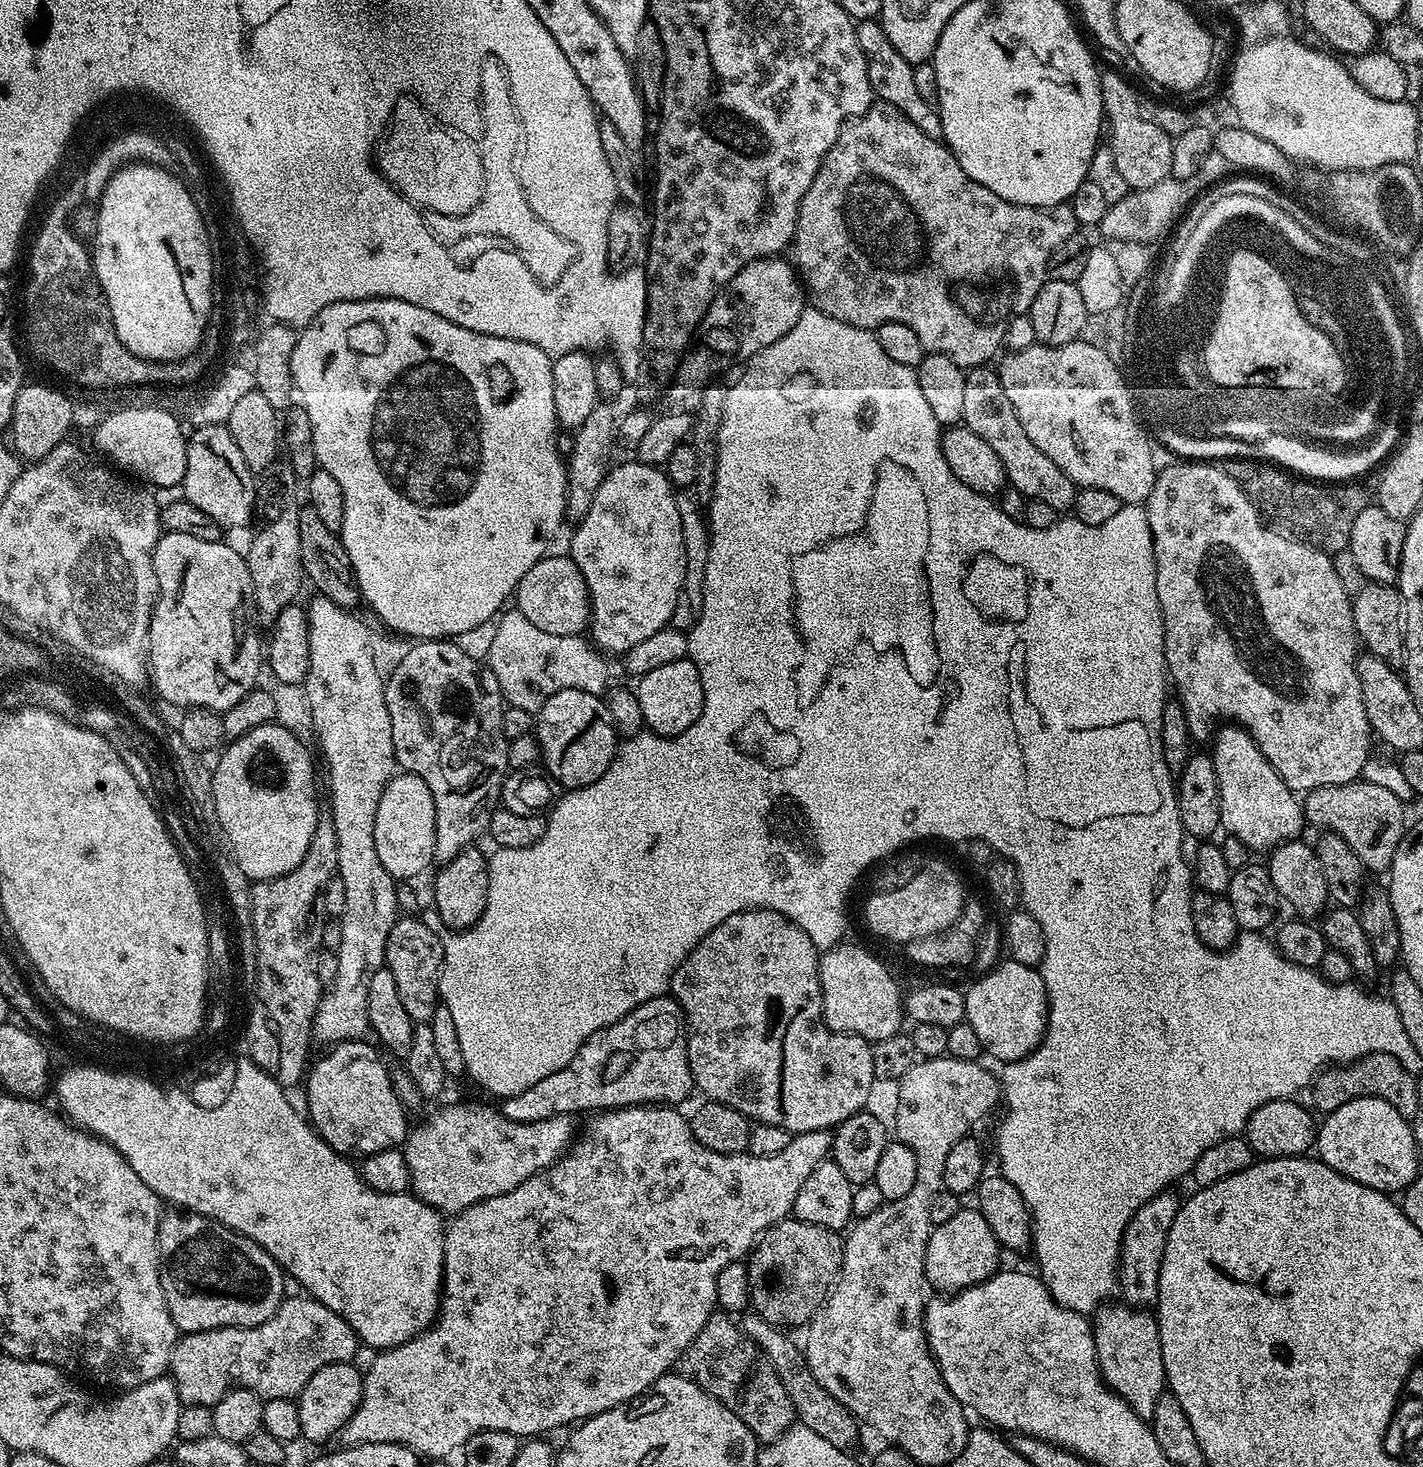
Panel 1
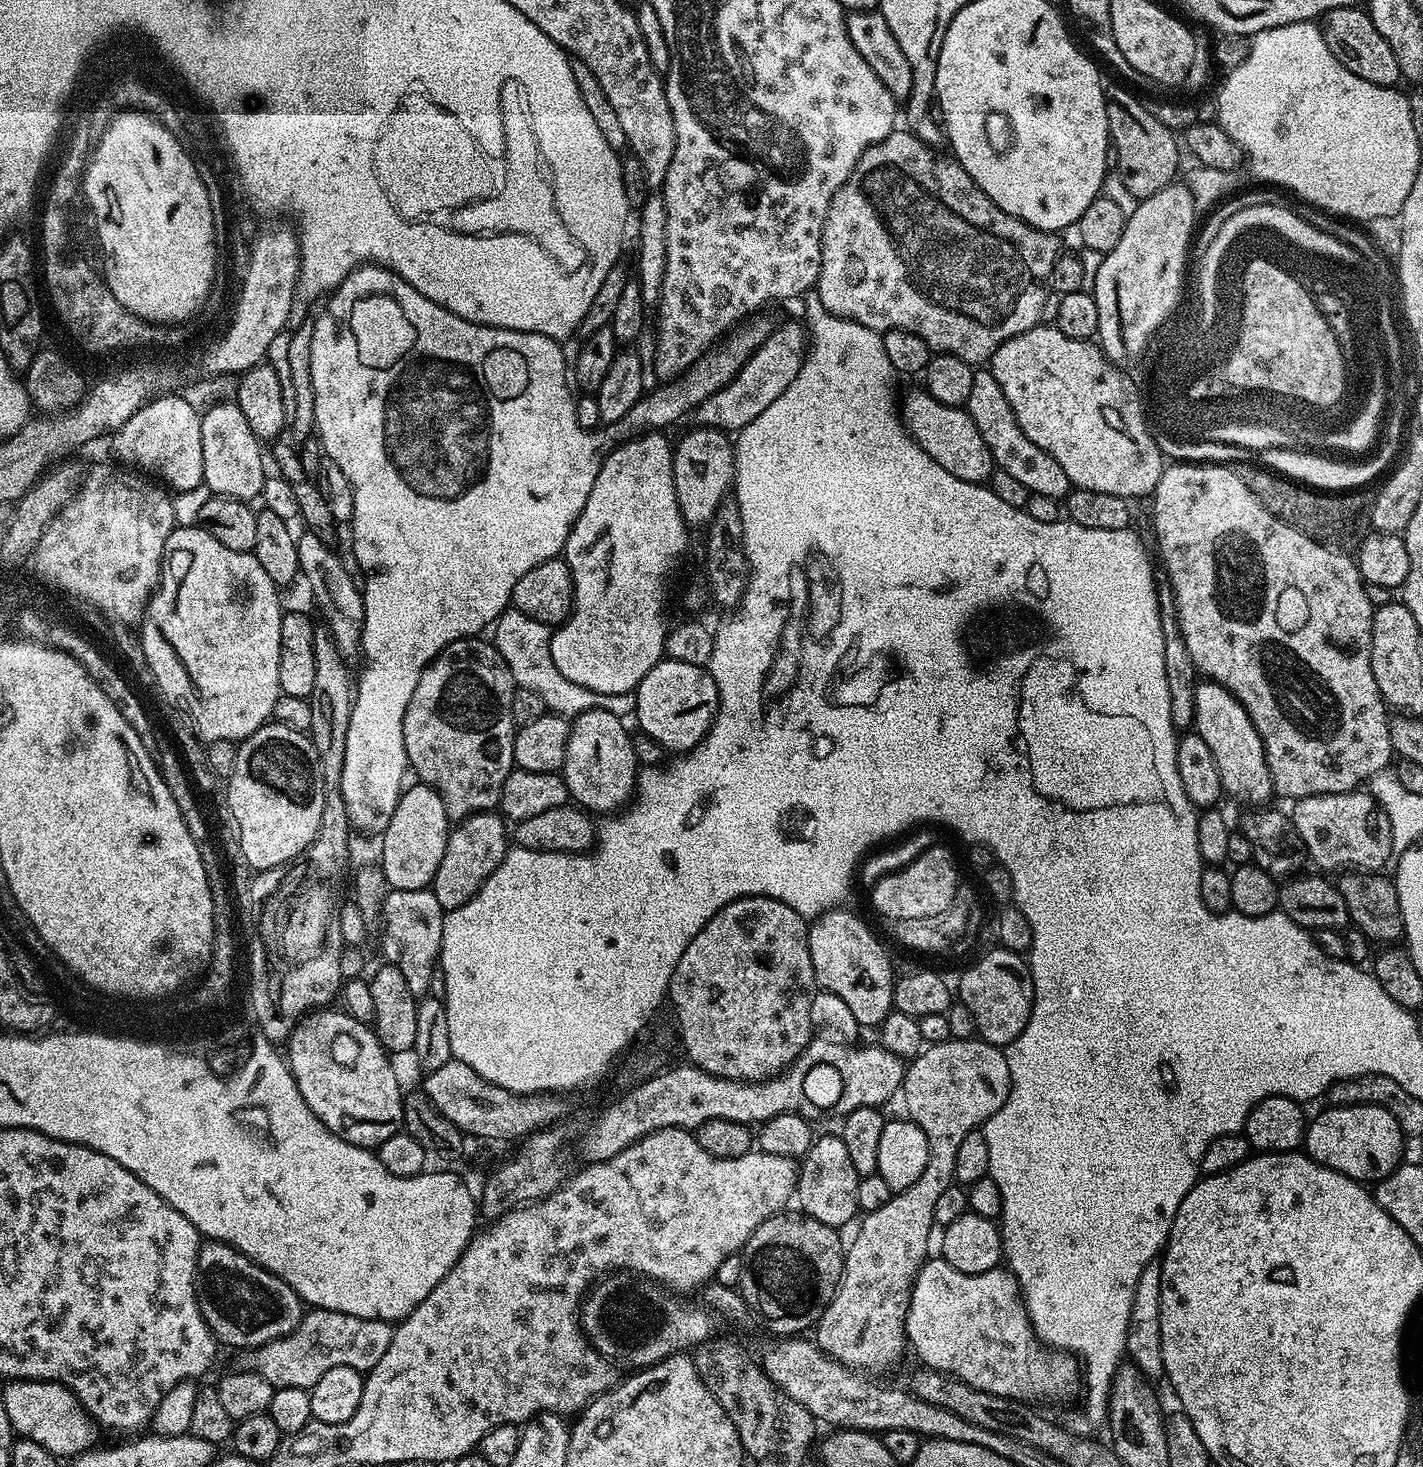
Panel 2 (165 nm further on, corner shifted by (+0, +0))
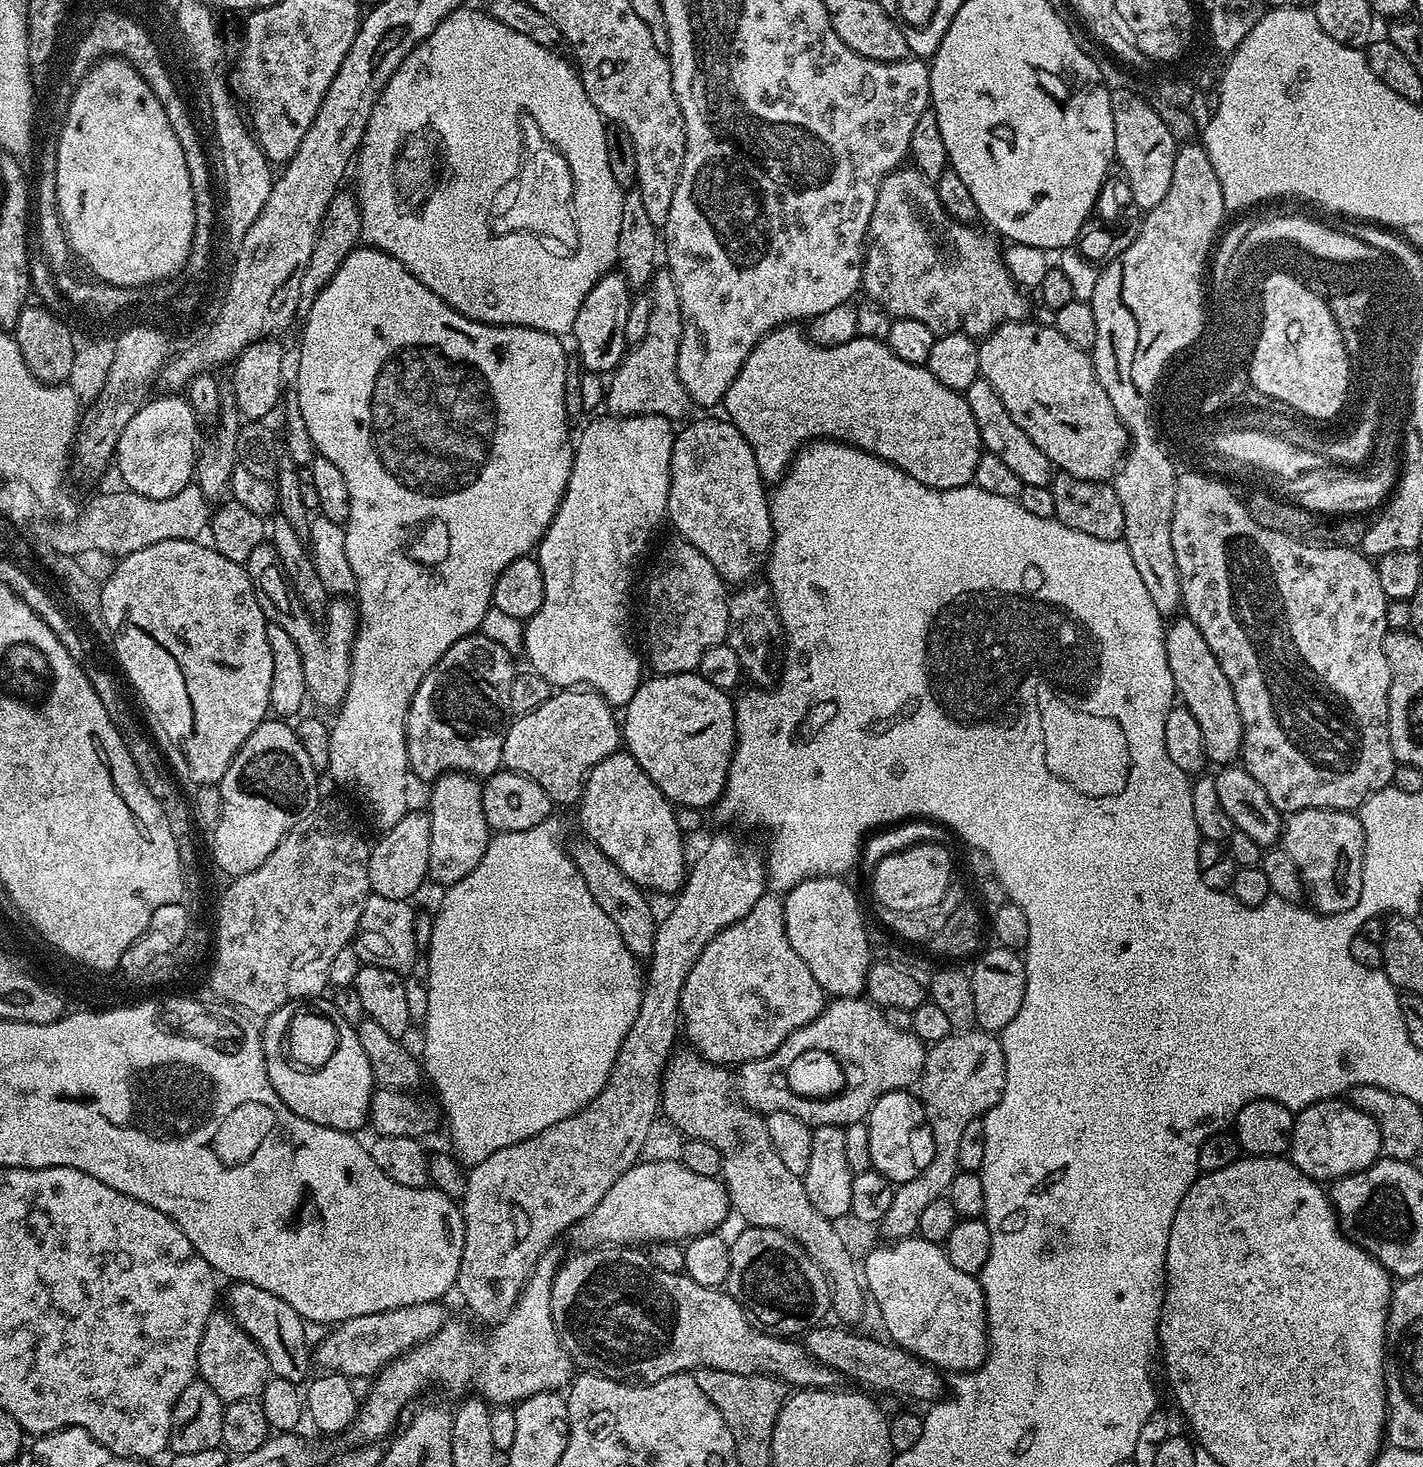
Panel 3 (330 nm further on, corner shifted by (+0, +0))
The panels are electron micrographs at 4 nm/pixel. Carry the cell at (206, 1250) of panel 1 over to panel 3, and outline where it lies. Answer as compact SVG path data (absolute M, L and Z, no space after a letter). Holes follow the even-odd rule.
M239 1282L233 1283L231 1287L227 1311L236 1324L242 1326L242 1330L246 1330L246 1334L250 1334L252 1341L264 1351L271 1375L303 1385L309 1379L308 1367L313 1367L314 1364L310 1344L308 1348L308 1332L304 1329L307 1328L305 1320L296 1313L294 1306L282 1302L282 1298L270 1294L270 1290Z

